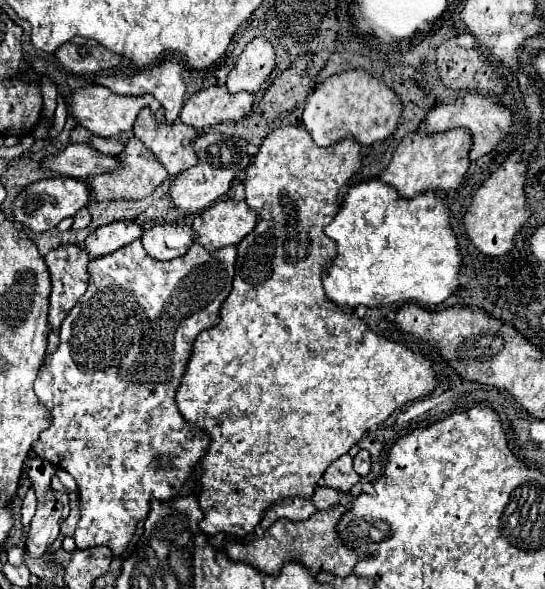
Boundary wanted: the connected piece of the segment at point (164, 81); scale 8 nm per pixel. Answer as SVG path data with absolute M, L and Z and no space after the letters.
M181 56L175 58L167 58L147 70L141 72L133 72L133 74L125 74L125 76L113 76L113 78L97 78L97 84L107 86L109 90L113 90L115 94L123 94L123 96L145 96L151 94L155 96L155 100L159 100L159 104L165 108L165 120L167 124L173 124L179 118L179 110L183 106L183 96L185 96L185 84L181 80L181 72L183 72L183 60Z

